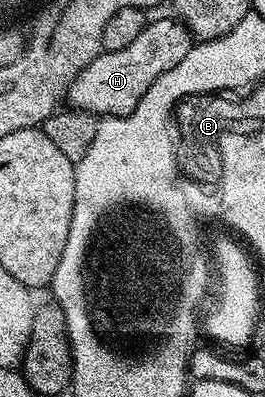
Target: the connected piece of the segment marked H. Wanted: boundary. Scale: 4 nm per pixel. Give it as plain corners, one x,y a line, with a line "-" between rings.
177,18
158,19
147,22
146,28
128,45
128,49
103,51
88,64
66,90
69,106
76,111
87,111
99,117
127,115
136,109
140,97
148,93
152,81
168,69
180,65
189,54
192,36
186,24

